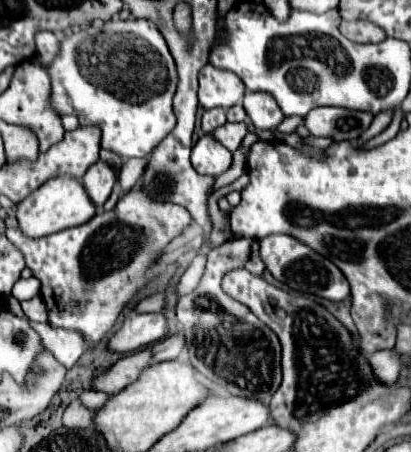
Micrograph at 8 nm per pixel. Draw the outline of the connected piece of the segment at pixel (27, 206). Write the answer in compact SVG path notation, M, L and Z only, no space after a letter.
M59 176L59 178L45 182L39 190L35 190L31 196L27 196L23 202L17 204L19 228L29 238L41 238L41 236L61 232L65 228L81 226L81 224L89 222L89 218L93 218L93 214L95 214L95 206L89 200L81 180L67 178L67 176Z

